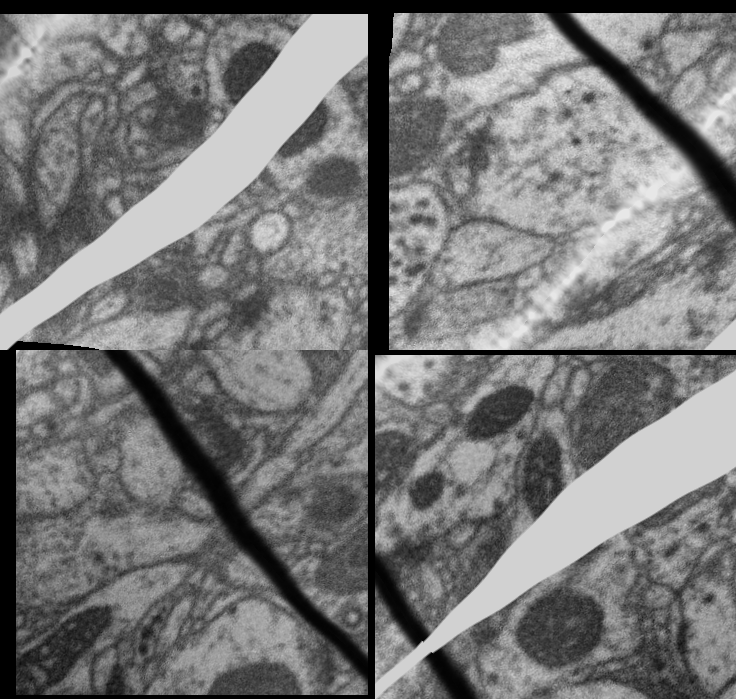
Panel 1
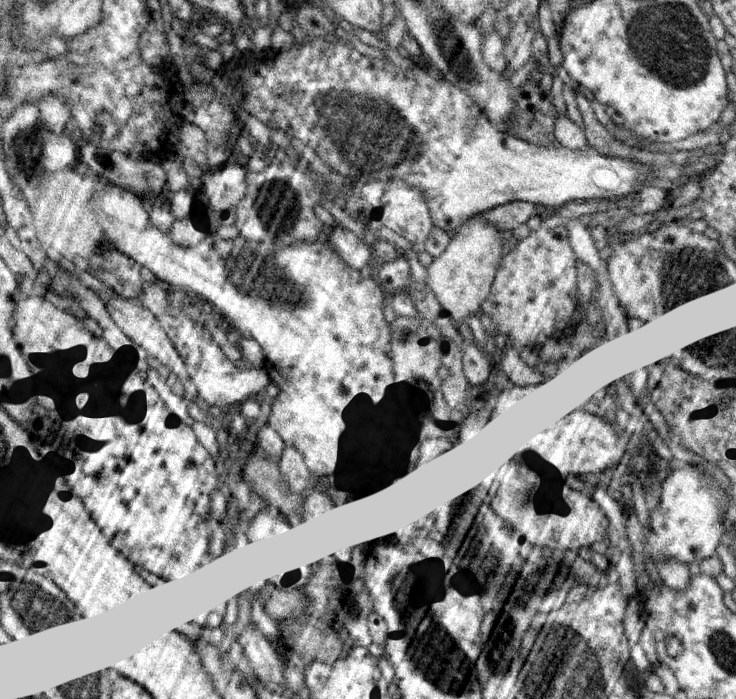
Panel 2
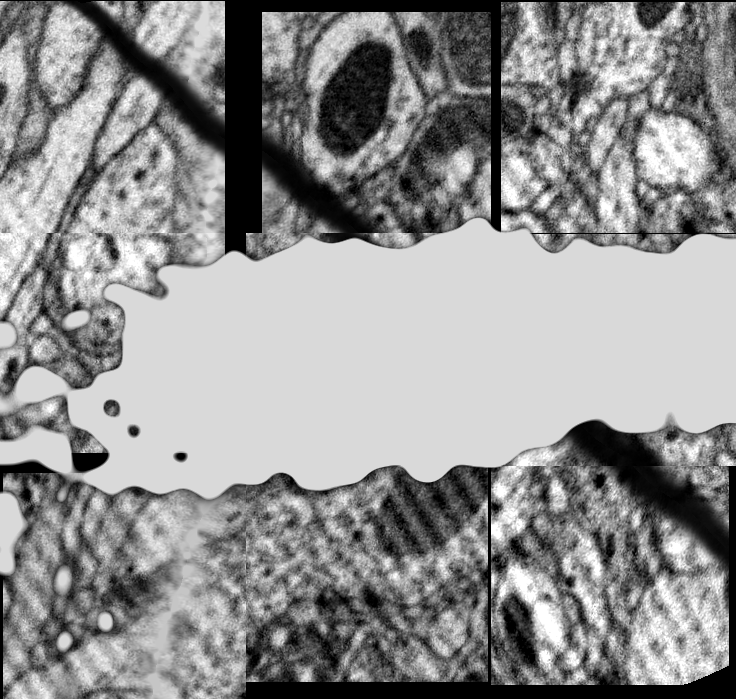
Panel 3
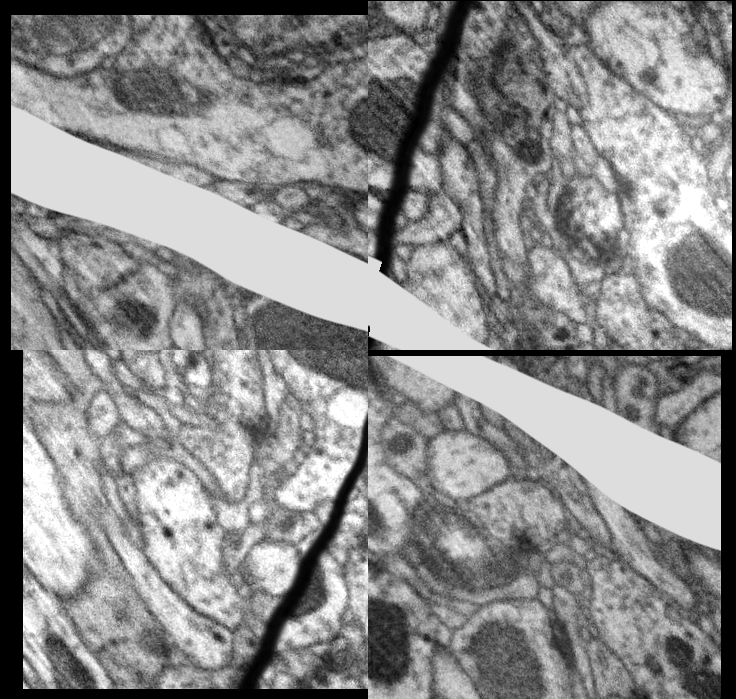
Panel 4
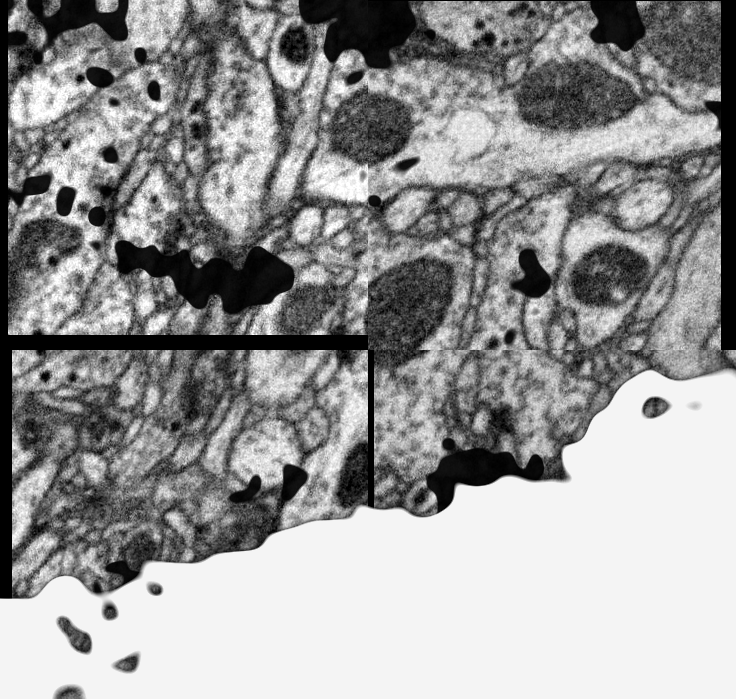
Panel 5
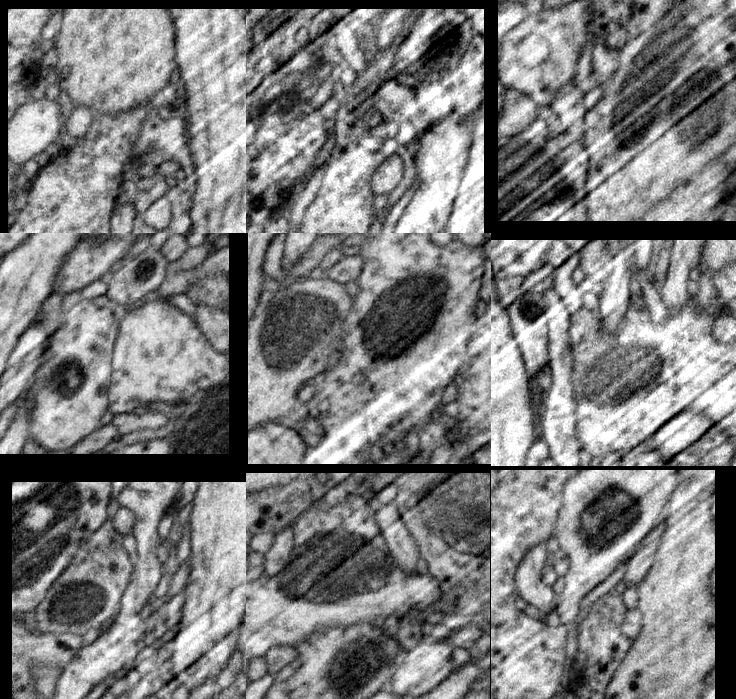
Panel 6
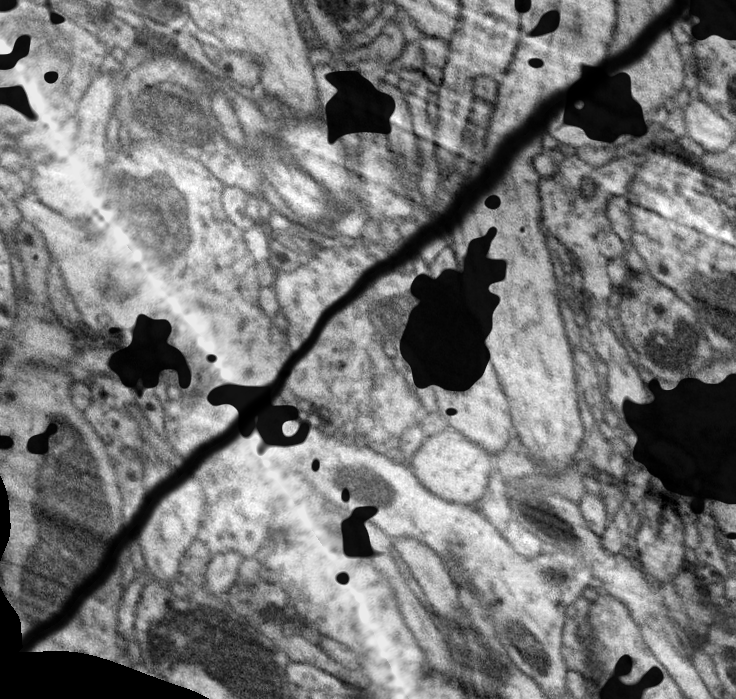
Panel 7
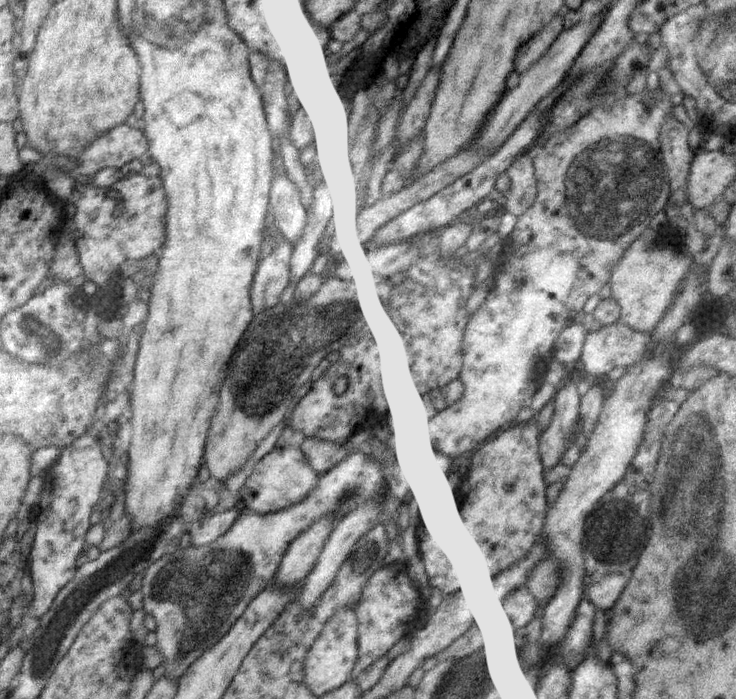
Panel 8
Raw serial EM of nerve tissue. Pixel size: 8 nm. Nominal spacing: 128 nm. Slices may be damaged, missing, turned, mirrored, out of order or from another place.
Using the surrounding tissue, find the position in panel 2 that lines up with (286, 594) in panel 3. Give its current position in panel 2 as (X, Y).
(206, 62)

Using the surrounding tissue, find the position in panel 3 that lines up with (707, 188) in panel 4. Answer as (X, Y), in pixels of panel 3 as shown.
(717, 436)

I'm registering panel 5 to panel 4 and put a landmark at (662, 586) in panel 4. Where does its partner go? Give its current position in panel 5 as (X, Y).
(45, 554)

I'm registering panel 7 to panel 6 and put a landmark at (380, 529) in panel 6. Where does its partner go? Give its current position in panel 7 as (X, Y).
(120, 71)

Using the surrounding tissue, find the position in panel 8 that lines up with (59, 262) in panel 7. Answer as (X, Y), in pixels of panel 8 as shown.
(702, 252)

